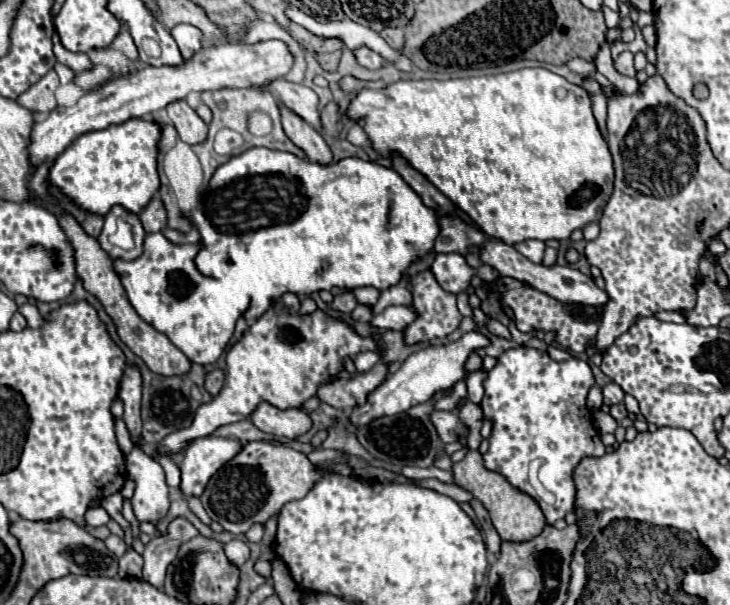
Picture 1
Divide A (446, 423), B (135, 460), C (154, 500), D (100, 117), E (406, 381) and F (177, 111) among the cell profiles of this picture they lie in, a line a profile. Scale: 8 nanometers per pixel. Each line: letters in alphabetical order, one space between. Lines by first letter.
A
B C
D
E
F

